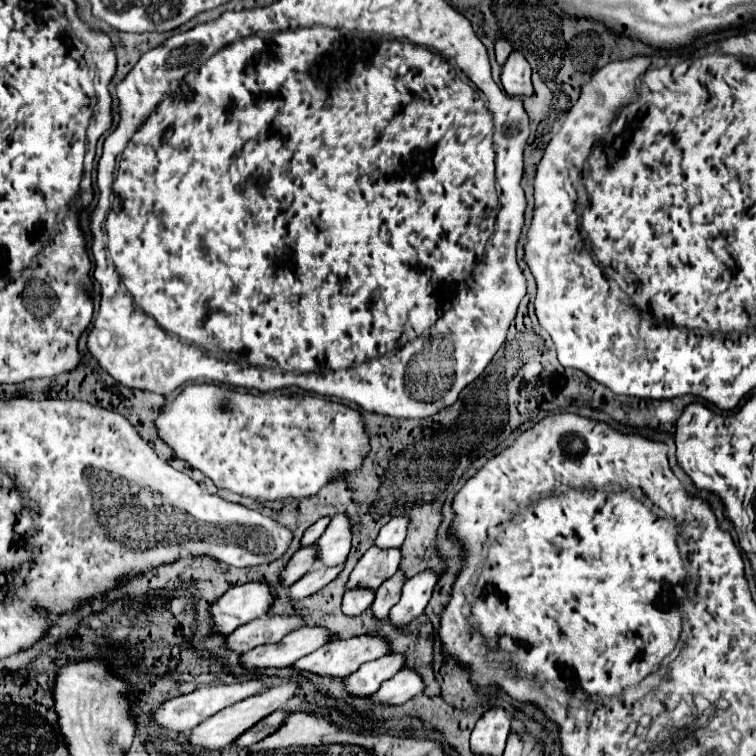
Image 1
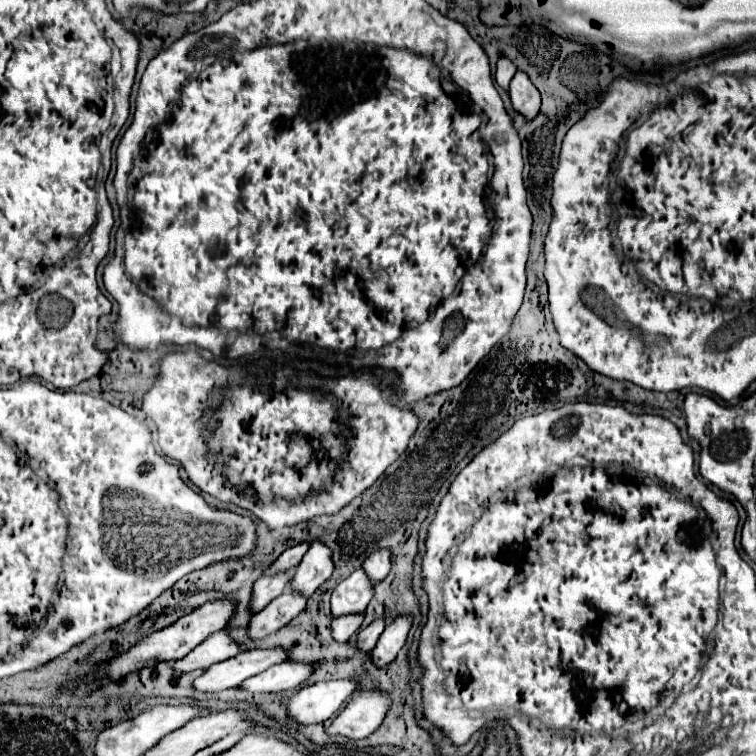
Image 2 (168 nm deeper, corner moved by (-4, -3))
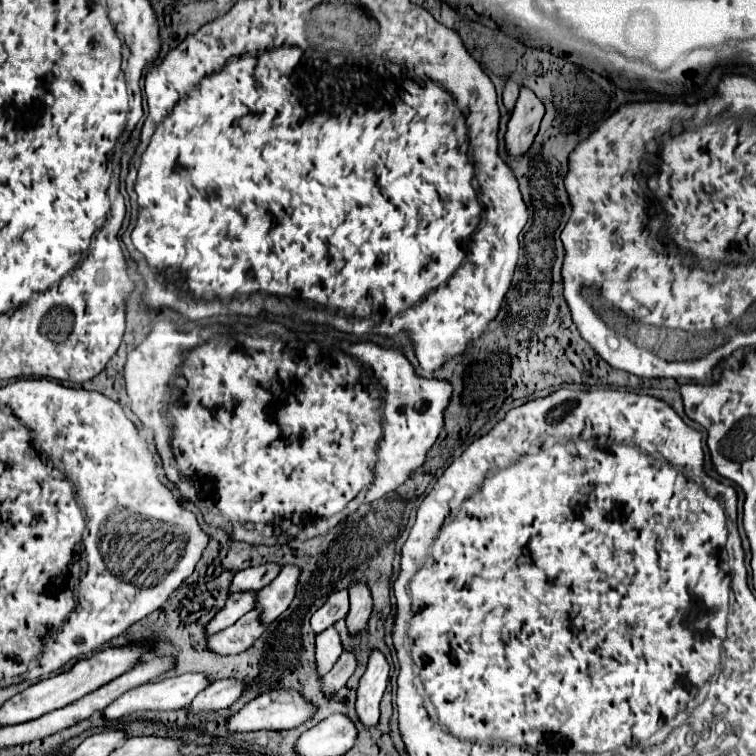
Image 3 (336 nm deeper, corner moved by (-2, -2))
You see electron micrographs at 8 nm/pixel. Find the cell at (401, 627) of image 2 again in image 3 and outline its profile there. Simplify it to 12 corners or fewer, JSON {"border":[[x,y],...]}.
{"border":[[378,648],[358,686],[360,722],[378,724],[390,664]]}

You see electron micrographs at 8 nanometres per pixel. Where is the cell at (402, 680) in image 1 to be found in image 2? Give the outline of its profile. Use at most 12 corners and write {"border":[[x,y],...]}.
{"border":[[374,689],[354,699],[328,735],[366,739],[384,721],[390,695]]}

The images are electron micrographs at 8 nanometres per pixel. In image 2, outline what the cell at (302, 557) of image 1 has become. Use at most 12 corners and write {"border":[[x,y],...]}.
{"border":[[292,573],[258,577],[250,613],[262,611],[288,585]]}

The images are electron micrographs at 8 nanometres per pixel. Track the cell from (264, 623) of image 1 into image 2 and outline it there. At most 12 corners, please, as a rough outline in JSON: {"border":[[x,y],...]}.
{"border":[[214,633],[182,659],[176,671],[208,669],[238,655],[228,633]]}

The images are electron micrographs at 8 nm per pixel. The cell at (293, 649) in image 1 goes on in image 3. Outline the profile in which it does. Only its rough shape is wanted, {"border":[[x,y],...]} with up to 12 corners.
{"border":[[182,674],[124,692],[102,714],[190,706],[214,680]]}

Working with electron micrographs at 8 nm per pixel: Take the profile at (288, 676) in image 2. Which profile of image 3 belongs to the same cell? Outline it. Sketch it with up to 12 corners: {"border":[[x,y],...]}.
{"border":[[224,678],[200,692],[194,710],[232,706],[248,690],[246,680]]}

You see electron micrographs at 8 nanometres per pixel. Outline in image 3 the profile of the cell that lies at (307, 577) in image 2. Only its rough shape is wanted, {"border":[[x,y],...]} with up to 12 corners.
{"border":[[286,564],[256,594],[262,622],[288,610],[302,570]]}

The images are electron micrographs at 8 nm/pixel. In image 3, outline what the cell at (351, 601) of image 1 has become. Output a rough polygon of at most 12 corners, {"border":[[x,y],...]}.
{"border":[[334,626],[316,636],[316,664],[320,676],[330,672],[342,640]]}

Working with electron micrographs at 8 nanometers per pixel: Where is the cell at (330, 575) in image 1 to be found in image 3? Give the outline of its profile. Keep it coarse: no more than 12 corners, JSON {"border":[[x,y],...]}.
{"border":[[254,608],[210,636],[218,654],[238,654],[266,632]]}

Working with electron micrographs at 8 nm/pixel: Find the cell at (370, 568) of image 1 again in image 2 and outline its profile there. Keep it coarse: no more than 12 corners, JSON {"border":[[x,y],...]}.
{"border":[[356,569],[332,591],[332,617],[364,613],[374,587]]}

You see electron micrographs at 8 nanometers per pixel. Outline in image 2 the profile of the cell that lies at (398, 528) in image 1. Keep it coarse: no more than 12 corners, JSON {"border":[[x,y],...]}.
{"border":[[374,551],[364,561],[366,577],[378,585],[390,573],[390,551]]}

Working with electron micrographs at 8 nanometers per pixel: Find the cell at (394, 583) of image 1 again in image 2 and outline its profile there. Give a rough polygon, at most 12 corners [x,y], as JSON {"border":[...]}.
{"border":[[376,619],[356,635],[356,649],[368,653],[374,649],[384,619]]}

